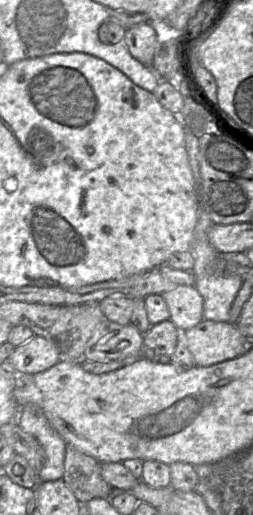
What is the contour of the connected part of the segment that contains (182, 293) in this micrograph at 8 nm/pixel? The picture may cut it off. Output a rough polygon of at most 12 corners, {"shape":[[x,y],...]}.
{"shape":[[181,285],[161,295],[180,331],[204,320],[203,297]]}

